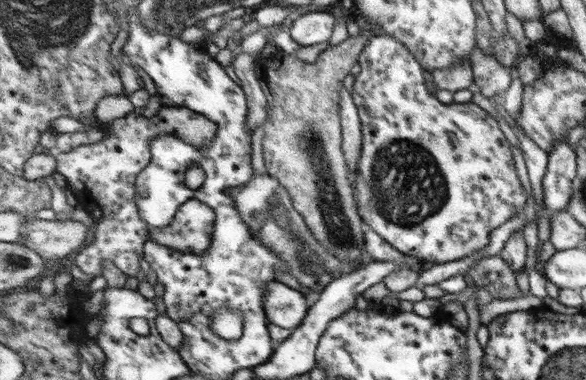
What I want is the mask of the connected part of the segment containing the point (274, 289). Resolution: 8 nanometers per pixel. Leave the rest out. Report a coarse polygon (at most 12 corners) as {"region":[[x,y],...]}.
{"region":[[272,281],[265,315],[292,330],[310,307],[301,291]]}

